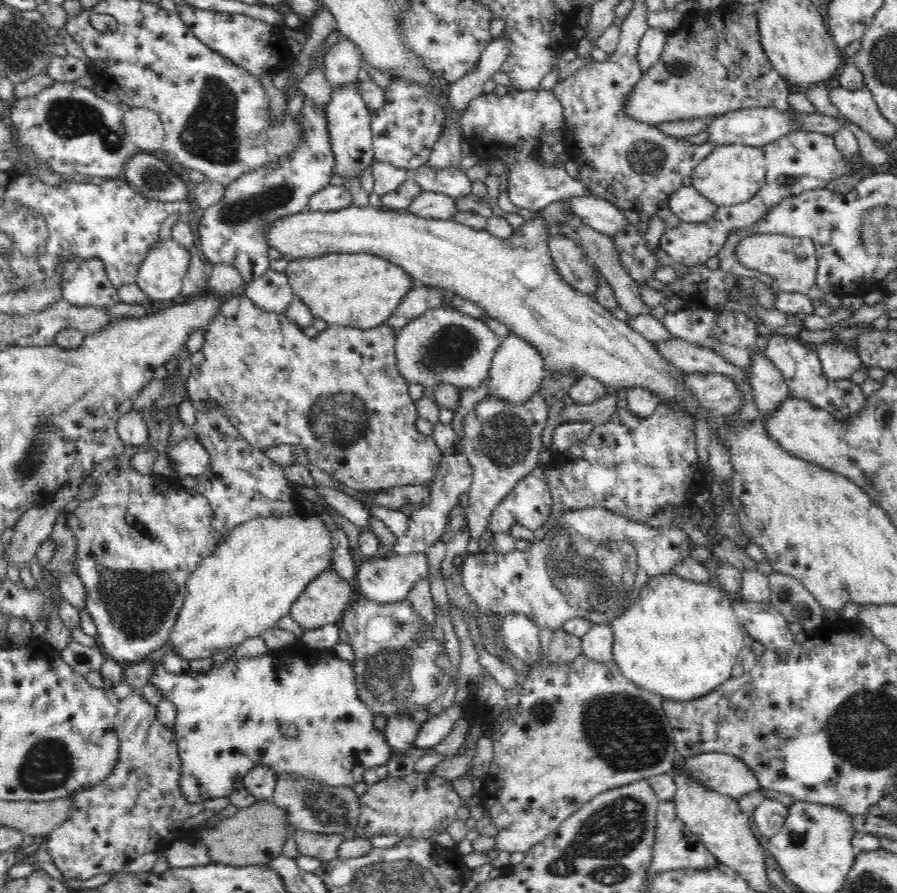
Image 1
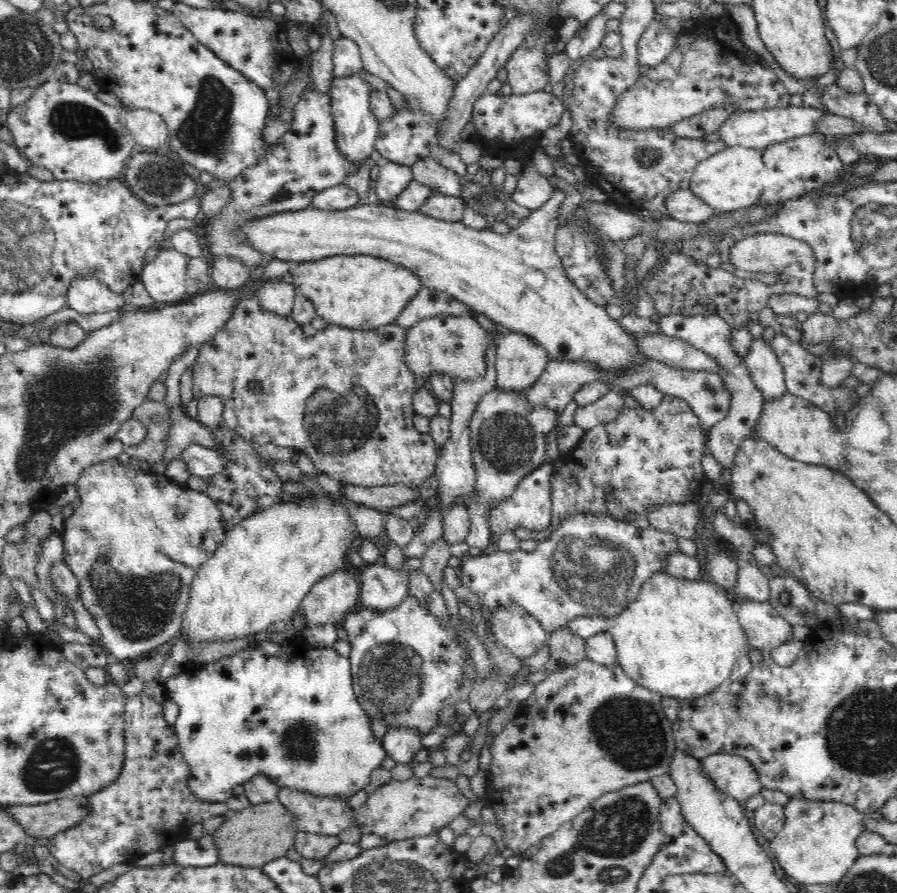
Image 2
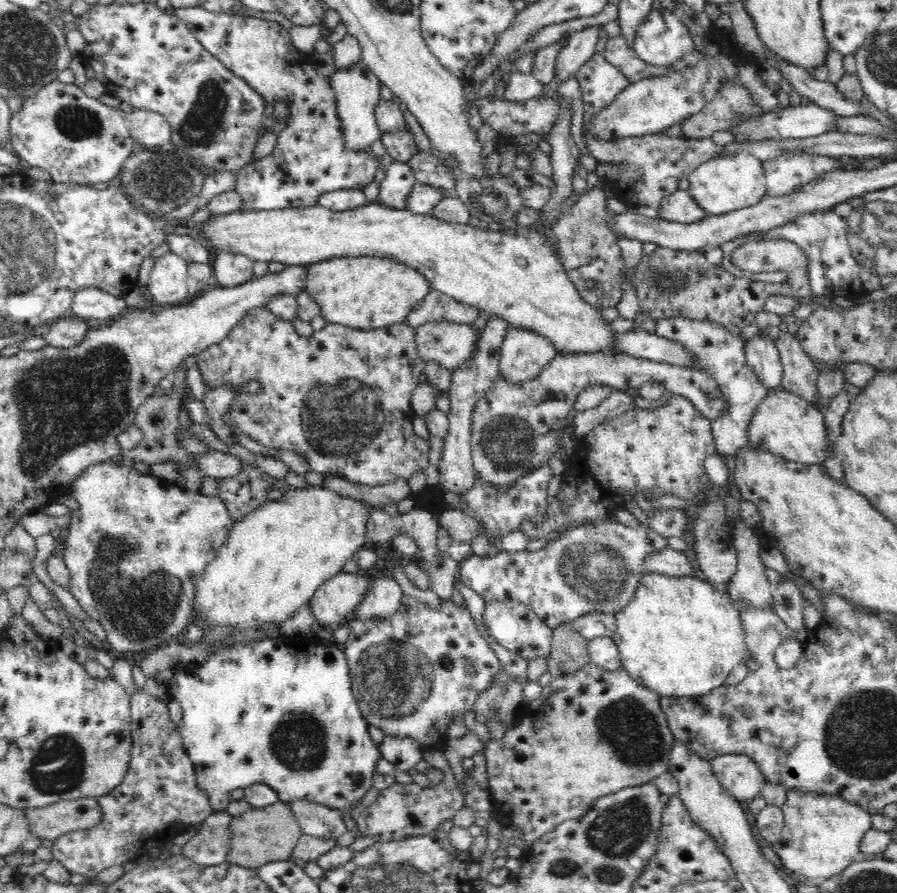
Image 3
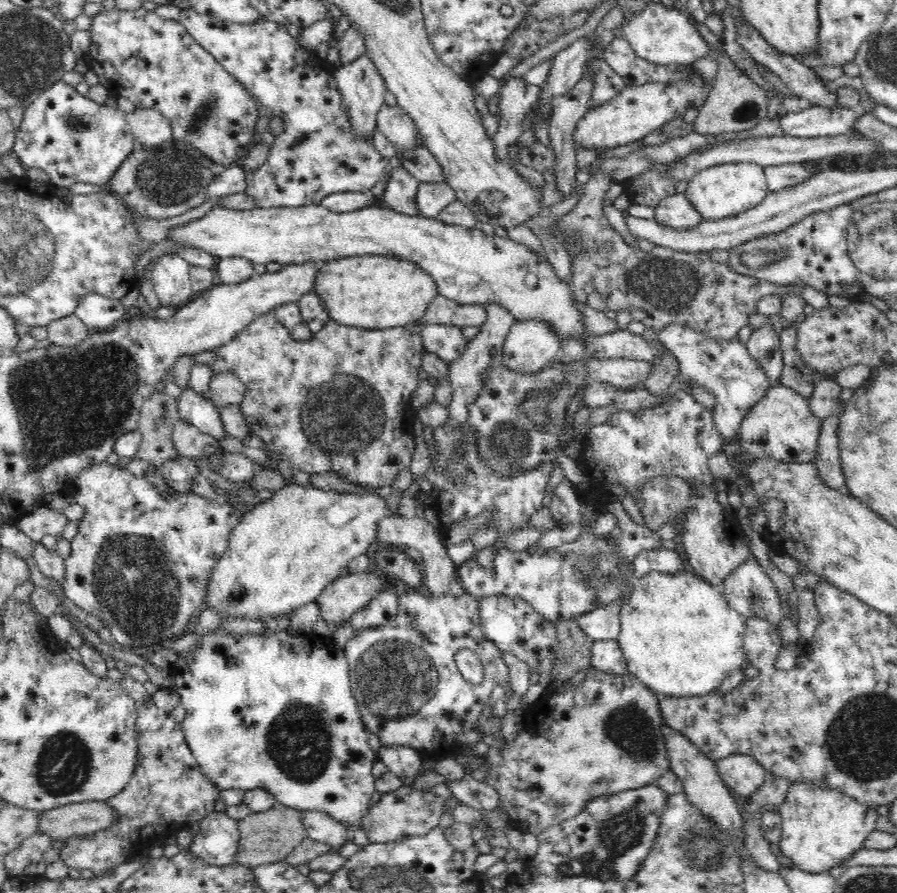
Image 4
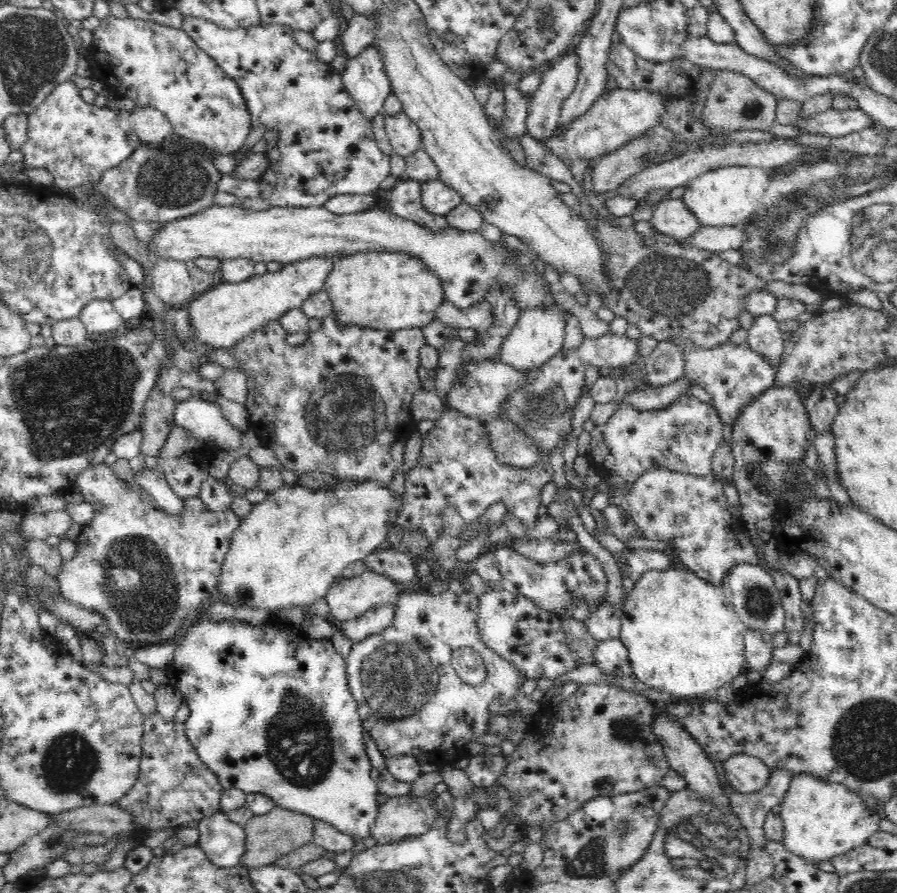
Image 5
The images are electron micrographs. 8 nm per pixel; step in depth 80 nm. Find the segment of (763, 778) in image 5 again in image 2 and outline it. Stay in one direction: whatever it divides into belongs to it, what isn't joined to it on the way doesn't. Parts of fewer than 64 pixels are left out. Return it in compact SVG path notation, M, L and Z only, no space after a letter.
M714 753L698 758L702 775L714 786L740 802L762 790L759 776L748 760L736 755Z

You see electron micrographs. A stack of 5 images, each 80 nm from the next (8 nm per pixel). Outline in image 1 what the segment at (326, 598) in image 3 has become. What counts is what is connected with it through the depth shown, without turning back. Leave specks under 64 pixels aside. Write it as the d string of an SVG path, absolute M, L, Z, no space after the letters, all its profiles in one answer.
M324 571L315 576L295 598L290 607L290 618L304 631L310 631L342 619L345 608L357 594L357 587L344 580L336 571Z

